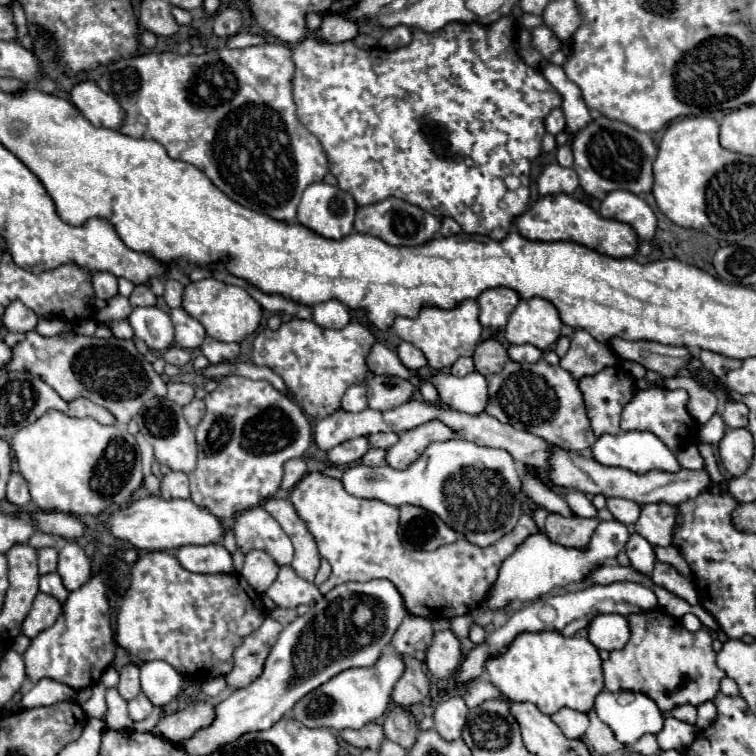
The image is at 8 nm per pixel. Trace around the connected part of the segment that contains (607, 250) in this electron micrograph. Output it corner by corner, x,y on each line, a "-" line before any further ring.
548,195
540,197
528,211
524,211
514,221
516,229
532,241
576,241
588,249
596,249
608,257
632,257
636,253
638,237
634,229
626,223
600,217
592,207
570,195

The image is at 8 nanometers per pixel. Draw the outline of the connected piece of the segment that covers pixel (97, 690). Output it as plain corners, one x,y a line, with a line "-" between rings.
96,683
92,687
92,697
86,703
82,703
80,707
84,709
84,713
88,717
100,717
100,719
104,719
106,711
108,711
108,707
106,707
106,687
102,683

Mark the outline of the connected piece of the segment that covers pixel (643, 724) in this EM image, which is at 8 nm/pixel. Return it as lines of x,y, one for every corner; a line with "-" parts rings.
602,691
596,697
594,711
624,745
634,745
646,733
656,735
664,725
658,705
644,693

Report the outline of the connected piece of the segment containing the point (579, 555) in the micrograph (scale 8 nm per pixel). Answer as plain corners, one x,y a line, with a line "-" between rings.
541,507
534,511
533,517
536,525
538,525
538,531
534,535
528,535
528,539
524,539
516,547
516,551
508,559
502,561
502,567
498,571
498,579
492,585
488,597
482,601
480,607
490,609
490,611
504,609
506,605
510,605
514,601
520,601
520,603
536,601
536,599
548,595
556,587
566,587
568,583
580,583
594,569
604,565
606,559
614,559
624,549
624,545
630,537
630,529
624,523
620,523
620,521
600,521
590,543
584,549
556,545
544,533
544,522
547,515
548,511

